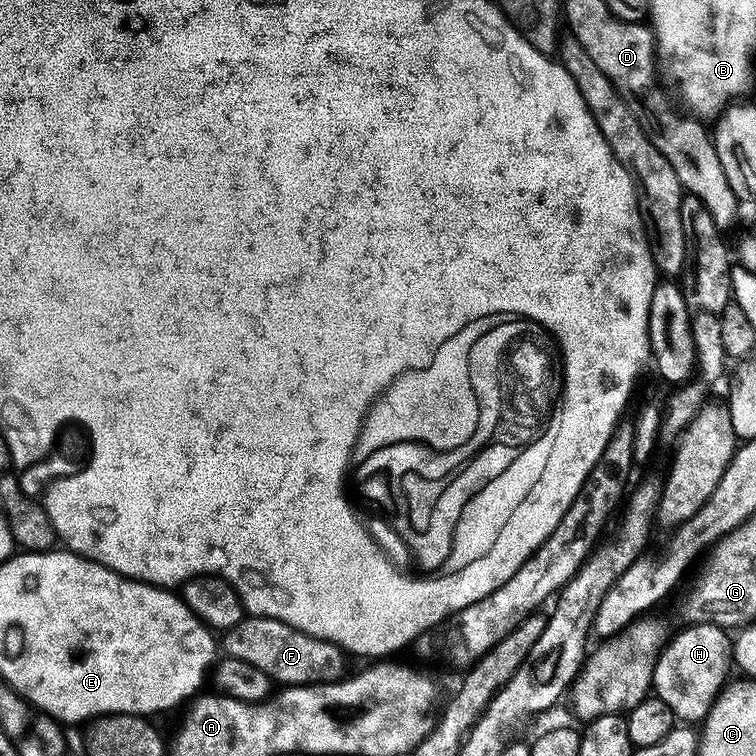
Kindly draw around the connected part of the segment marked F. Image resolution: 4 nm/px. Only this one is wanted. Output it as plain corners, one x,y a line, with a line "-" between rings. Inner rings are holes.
245,615
244,620
238,622
238,626
227,629
223,636
222,648
227,655
242,662
250,662
250,666
262,670
262,674
266,674
280,686
332,684
346,672
346,656
337,644
314,638
281,620

